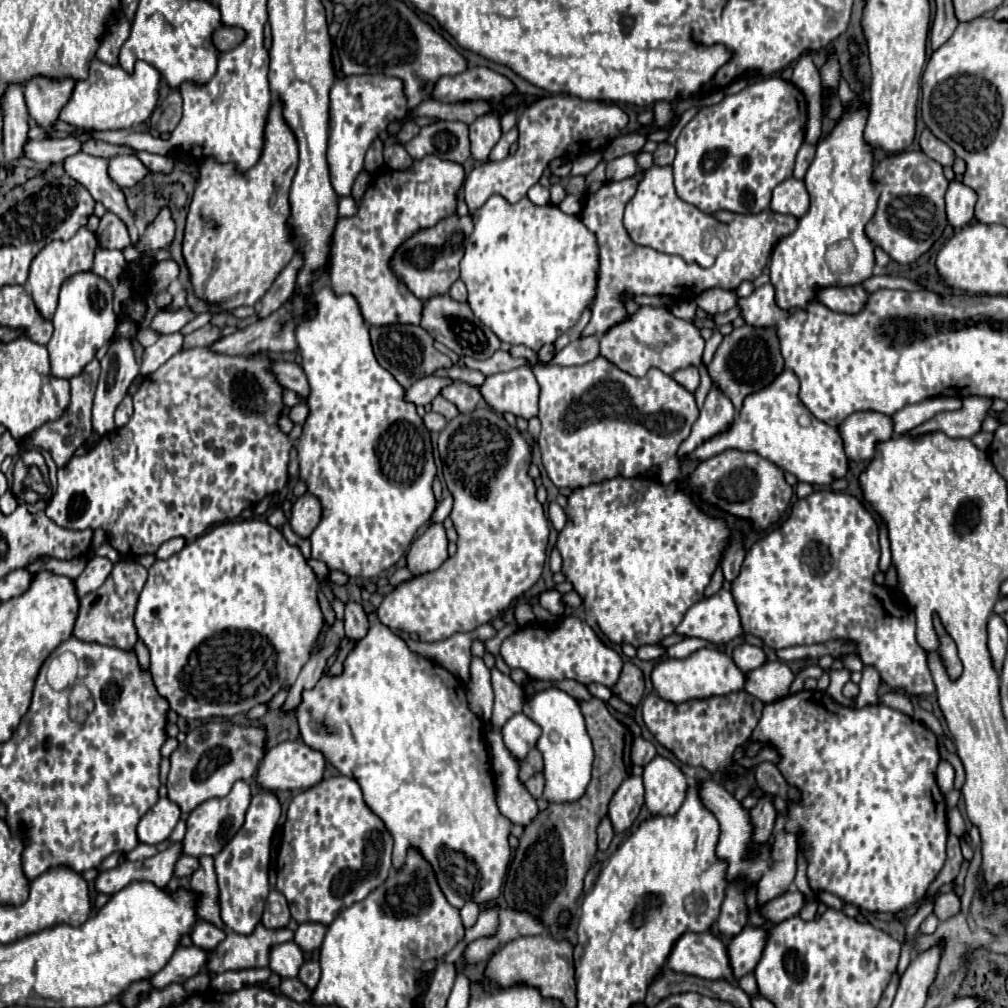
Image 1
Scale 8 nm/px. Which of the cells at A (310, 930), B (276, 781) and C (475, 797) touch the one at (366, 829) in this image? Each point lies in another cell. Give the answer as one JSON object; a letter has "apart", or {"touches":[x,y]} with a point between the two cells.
{"A":{"touches":[313,922]},"B":{"touches":[310,786]},"C":{"touches":[375,814]}}

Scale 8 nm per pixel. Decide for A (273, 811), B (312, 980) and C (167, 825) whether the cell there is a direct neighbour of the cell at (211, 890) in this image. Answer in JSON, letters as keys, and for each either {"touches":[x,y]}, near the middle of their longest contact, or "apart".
{"A":{"touches":[218,895]},"B":"apart","C":"apart"}

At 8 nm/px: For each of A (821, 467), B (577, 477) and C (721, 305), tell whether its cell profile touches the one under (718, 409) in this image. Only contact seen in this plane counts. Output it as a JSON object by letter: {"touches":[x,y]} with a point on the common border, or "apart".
{"A":{"touches":[714,434]},"B":{"touches":[688,436]},"C":"apart"}

